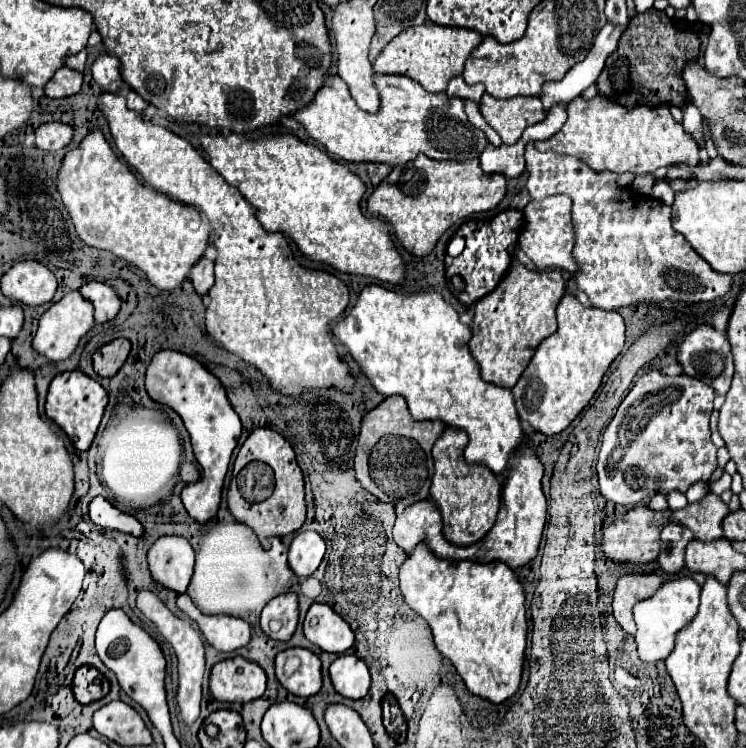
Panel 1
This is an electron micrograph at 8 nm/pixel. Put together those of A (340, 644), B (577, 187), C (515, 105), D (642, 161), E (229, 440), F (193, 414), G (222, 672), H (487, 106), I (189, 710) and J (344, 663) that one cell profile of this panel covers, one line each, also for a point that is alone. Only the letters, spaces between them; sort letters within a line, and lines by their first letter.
A
B
C H
D
E F
G
I
J

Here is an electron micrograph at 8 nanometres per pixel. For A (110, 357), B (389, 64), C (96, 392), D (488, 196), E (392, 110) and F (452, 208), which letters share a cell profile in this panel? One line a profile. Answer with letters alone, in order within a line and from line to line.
A
B
C
D F
E

